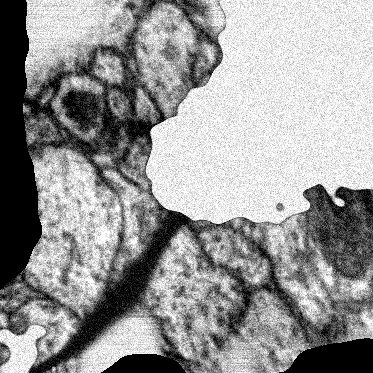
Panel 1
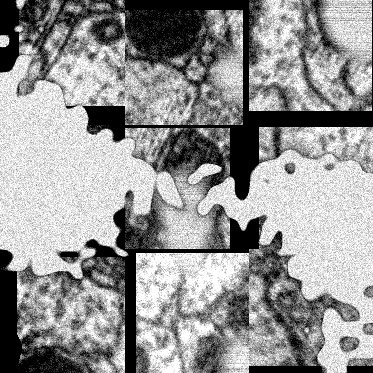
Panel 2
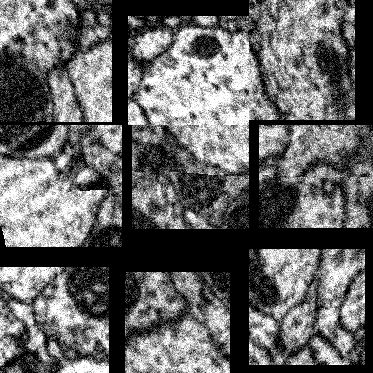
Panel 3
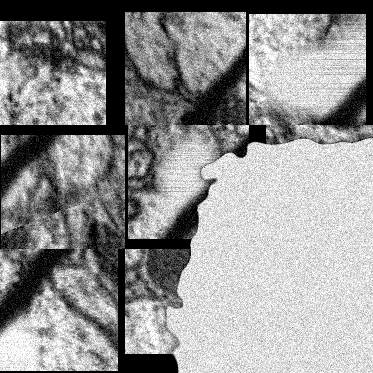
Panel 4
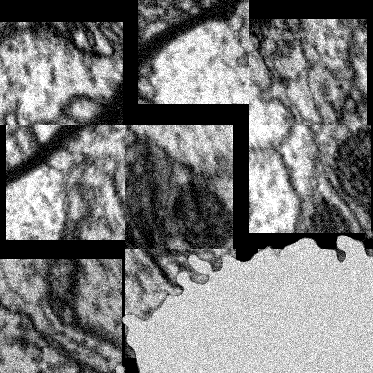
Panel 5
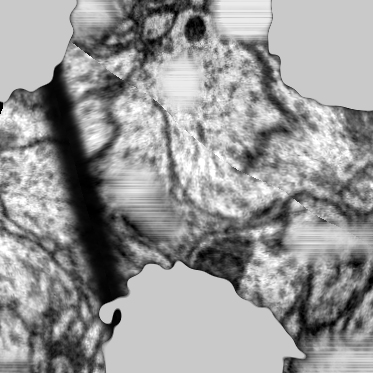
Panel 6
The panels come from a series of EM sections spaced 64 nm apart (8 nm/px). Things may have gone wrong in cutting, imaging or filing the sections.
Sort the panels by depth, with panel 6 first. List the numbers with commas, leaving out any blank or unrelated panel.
6, 3, 2, 4, 1, 5

